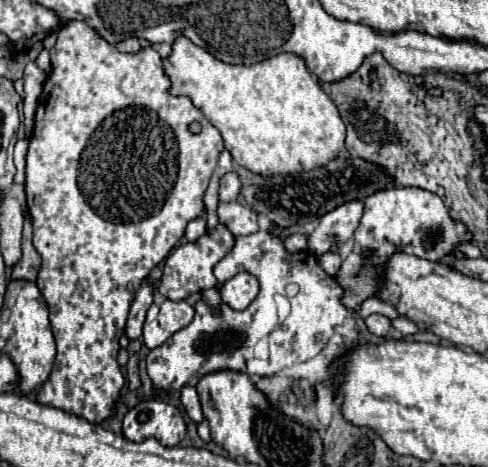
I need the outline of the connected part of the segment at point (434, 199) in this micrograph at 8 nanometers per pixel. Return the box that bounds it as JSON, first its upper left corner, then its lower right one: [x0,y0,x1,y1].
[336,188,472,312]

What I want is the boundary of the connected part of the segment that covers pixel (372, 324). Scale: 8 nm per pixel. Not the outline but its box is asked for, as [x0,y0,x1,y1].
[366,314,392,338]

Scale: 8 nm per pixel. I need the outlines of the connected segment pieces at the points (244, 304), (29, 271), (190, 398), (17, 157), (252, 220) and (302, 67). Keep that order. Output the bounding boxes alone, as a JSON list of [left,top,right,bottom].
[[220,274,258,310],[12,220,42,280],[180,386,202,424],[14,136,28,182],[218,202,258,236],[164,36,344,174]]

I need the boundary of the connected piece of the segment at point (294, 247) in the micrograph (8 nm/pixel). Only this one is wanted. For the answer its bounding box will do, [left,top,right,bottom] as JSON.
[284,232,307,252]

